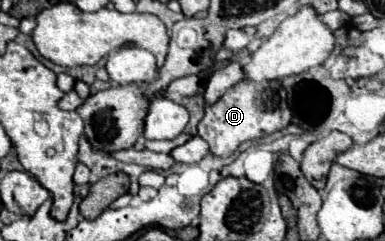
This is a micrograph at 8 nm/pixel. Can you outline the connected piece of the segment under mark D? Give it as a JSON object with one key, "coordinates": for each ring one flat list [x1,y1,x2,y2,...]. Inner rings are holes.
{"coordinates":[[244,79,230,87,214,105,204,105,204,117,198,123,198,135,210,145,210,153,216,157,230,157,240,143,260,139,290,125,292,113,286,101,286,91,278,81,254,83]]}

